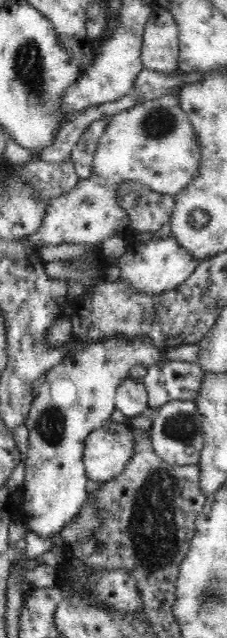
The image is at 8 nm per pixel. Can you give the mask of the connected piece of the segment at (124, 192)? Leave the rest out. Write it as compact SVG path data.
M126 182L116 191L116 203L129 217L129 229L155 234L170 222L175 199L135 182Z

